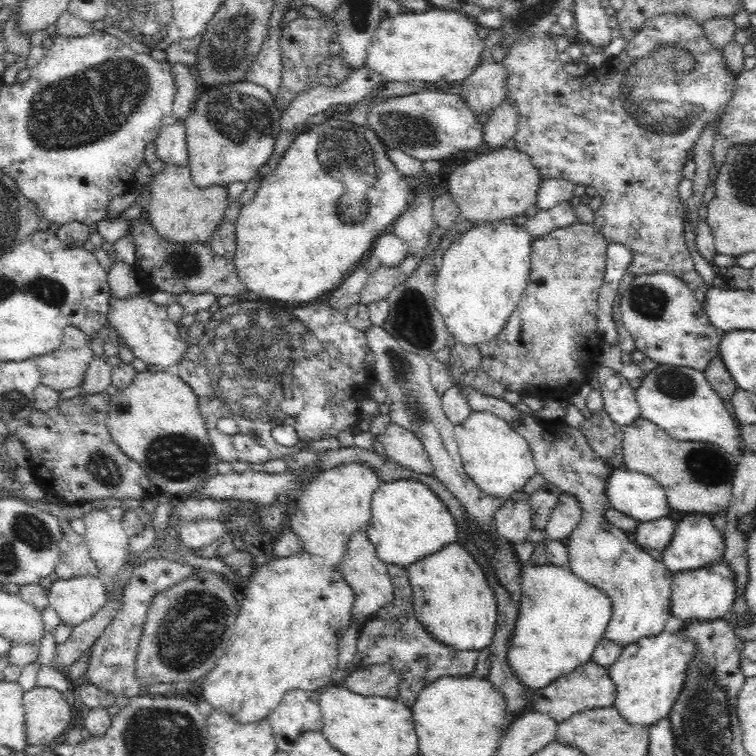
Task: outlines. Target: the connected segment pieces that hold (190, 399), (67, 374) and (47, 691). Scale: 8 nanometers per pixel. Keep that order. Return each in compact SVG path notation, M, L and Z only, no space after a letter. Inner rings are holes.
M147 370L136 373L128 388L119 390L110 398L109 407L106 425L113 443L143 468L160 493L171 493L174 496L184 492L194 493L204 482L218 475L216 464L221 460L212 448L207 427L197 407L197 396L173 370L162 370L157 373L150 373Z
M67 327L63 332L63 340L61 346L52 353L46 353L45 356L36 358L36 365L39 369L39 381L56 392L68 390L79 386L84 378L84 373L89 365L93 362L94 356L91 349L91 340L88 339L78 328Z
M33 687L23 694L27 744L50 747L72 725L69 695L52 687Z

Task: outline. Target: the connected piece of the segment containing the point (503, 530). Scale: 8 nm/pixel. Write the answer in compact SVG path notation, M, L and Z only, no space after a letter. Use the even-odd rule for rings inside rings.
M508 500L496 510L493 518L495 536L516 545L526 541L531 529L531 509L527 502Z

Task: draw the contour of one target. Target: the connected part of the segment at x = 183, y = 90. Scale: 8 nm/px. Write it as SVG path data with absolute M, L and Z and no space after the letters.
M186 64L172 65L172 73L177 83L177 92L172 107L172 117L184 121L193 108L200 92L200 83L194 72Z

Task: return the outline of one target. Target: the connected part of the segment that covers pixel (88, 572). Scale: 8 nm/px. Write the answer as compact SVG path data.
M61 521L61 524L64 530L59 546L61 558L55 567L54 577L64 580L78 576L101 577L100 569L89 553L86 539L71 529L70 522Z

